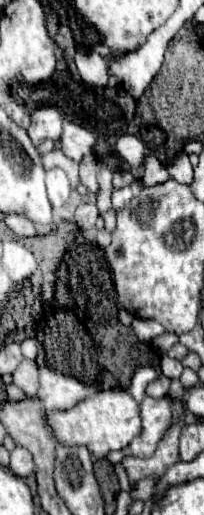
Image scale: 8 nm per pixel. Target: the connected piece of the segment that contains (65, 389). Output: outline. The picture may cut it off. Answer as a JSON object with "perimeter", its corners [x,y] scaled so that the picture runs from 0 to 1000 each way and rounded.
{"perimeter":[[[186,713],[186,763],[176,771],[206,779],[216,794],[284,798],[284,794],[343,794],[373,783],[392,783],[412,771],[431,771],[461,755],[373,740],[363,732],[324,732],[304,724],[275,724],[245,713]]]}

